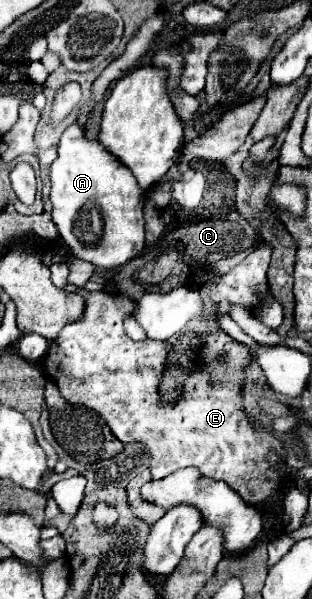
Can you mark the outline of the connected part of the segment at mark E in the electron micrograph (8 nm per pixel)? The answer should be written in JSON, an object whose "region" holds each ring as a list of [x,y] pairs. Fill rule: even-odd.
{"region":[[[90,290],[86,294],[86,308],[82,318],[78,322],[68,324],[60,332],[60,336],[50,342],[50,348],[46,350],[46,358],[44,358],[44,368],[46,368],[46,376],[52,382],[56,382],[64,400],[70,404],[84,404],[96,410],[122,444],[134,444],[134,442],[144,444],[150,454],[152,480],[166,478],[178,468],[196,466],[202,472],[202,476],[226,482],[250,506],[260,506],[272,498],[280,498],[282,490],[288,488],[286,476],[280,474],[280,464],[284,460],[284,444],[278,436],[268,434],[268,430],[264,430],[258,422],[252,422],[246,416],[240,400],[244,378],[246,378],[244,372],[252,362],[250,350],[238,340],[234,340],[232,336],[228,336],[222,328],[212,326],[208,332],[194,330],[194,336],[198,338],[196,344],[198,352],[194,358],[194,362],[198,364],[198,372],[186,378],[182,386],[182,396],[176,404],[162,406],[160,382],[174,344],[168,340],[164,342],[164,340],[148,340],[148,338],[136,342],[130,336],[126,336],[122,322],[128,314],[132,314],[132,308],[136,308],[136,302],[124,294]],[[214,362],[220,362],[220,368],[210,368]],[[272,452],[278,454],[280,458],[278,462],[270,462]]]}

